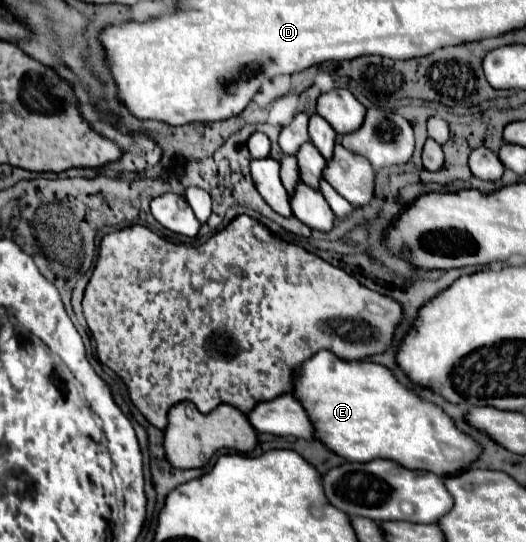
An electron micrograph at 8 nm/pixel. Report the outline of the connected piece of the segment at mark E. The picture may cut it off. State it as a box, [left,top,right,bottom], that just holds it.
[294,351,482,477]

